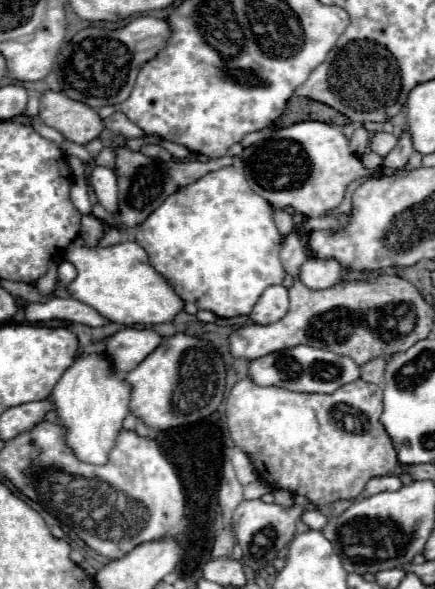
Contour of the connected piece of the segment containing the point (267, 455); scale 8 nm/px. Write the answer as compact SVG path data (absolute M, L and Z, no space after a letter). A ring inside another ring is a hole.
M244 378L232 386L226 400L226 420L230 436L234 444L250 456L258 476L264 482L268 482L272 488L306 496L316 506L332 504L338 500L354 500L364 490L366 482L374 476L400 474L404 484L412 482L412 476L408 472L402 472L404 464L398 462L398 452L394 450L394 444L386 434L386 428L380 424L380 414L382 414L382 386L368 384L362 380L354 380L338 388L334 394L300 394L276 386L270 388L256 386L250 378ZM336 402L366 402L366 416L370 422L370 430L354 434L346 432L336 422L332 422L330 408Z

